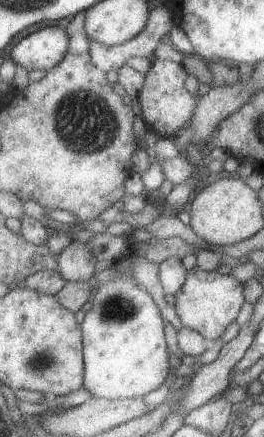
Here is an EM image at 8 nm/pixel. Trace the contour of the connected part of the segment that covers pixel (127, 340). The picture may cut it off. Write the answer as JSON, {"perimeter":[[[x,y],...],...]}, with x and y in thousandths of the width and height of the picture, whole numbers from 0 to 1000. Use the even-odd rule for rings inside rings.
{"perimeter":[[[508,636],[379,648],[314,748],[322,890],[364,911],[530,911],[640,872],[644,812],[621,771],[625,725],[568,668]]]}

